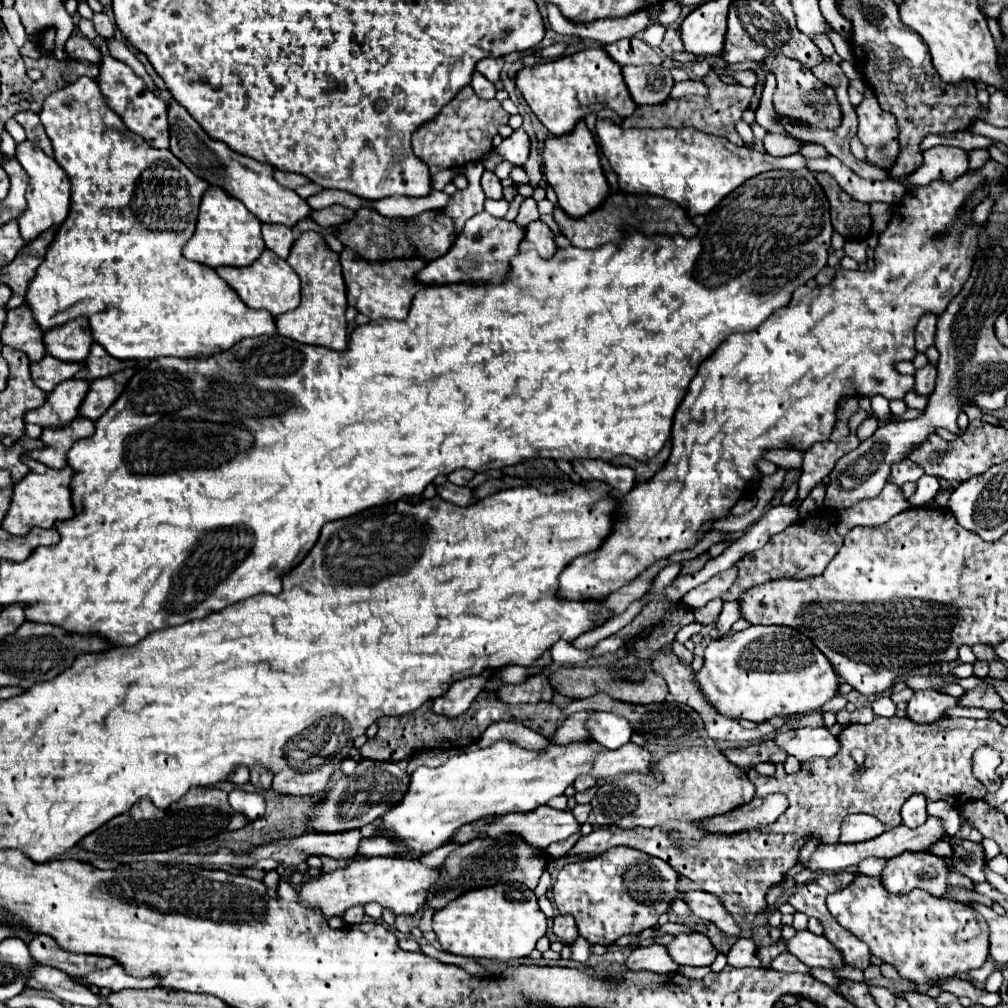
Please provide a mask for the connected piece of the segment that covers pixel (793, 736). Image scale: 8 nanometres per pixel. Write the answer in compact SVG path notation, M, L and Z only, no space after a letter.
M803 727L803 729L787 729L777 733L773 739L779 749L787 755L797 757L799 763L811 761L815 757L833 757L839 751L839 739L833 737L827 727Z

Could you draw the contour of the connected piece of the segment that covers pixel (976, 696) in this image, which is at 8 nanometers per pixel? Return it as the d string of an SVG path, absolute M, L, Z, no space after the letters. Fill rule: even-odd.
M981 683L975 689L965 691L965 695L957 699L957 705L961 705L961 707L979 707L979 709L995 711L995 709L1003 709L1005 703L999 699L999 695L995 693L993 687Z

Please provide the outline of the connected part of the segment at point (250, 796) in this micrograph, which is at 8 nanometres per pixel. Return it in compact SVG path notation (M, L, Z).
M235 789L233 791L233 809L243 813L247 819L255 821L265 815L265 799L261 793L249 793Z

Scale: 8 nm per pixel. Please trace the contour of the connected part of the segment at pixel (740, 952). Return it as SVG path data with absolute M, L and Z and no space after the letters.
M739 939L733 949L727 955L729 965L741 969L741 967L757 967L759 959L755 957L755 943L751 939Z

